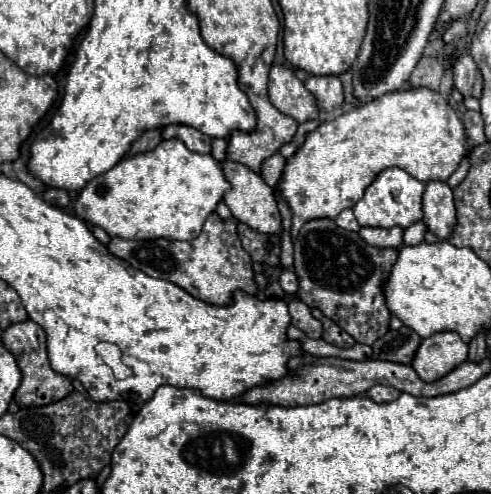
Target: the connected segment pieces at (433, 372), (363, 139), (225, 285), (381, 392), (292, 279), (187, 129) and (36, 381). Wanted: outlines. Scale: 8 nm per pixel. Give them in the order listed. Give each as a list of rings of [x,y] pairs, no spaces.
[[[437,332],[425,338],[415,354],[413,368],[425,382],[435,382],[467,360],[467,342],[457,332]]]
[[[429,88],[395,90],[367,104],[355,106],[353,110],[343,112],[335,120],[321,122],[313,132],[305,136],[303,146],[291,158],[285,160],[281,182],[277,186],[281,198],[287,202],[293,216],[293,238],[297,238],[301,226],[307,220],[335,218],[341,210],[353,208],[355,202],[363,198],[365,188],[385,168],[399,166],[421,182],[429,182],[433,178],[445,182],[457,170],[461,158],[469,152],[471,146],[465,142],[465,128],[457,118],[455,110],[439,92]]]
[[[215,212],[209,214],[205,220],[205,226],[201,234],[191,242],[175,242],[175,240],[123,240],[123,238],[111,238],[107,244],[111,254],[117,254],[125,262],[129,262],[133,268],[153,276],[169,280],[195,298],[223,306],[229,304],[229,298],[235,290],[245,290],[247,294],[257,294],[257,284],[253,280],[253,266],[249,254],[243,250],[241,240],[237,236],[237,218],[221,220]]]
[[[373,386],[369,392],[367,392],[367,396],[371,396],[375,402],[391,402],[391,400],[395,400],[395,398],[399,398],[399,390],[397,388],[393,388],[393,386]]]
[[[285,270],[281,274],[281,280],[279,280],[281,288],[287,292],[287,294],[295,294],[297,288],[299,288],[299,282],[297,282],[297,276],[293,274],[293,270]]]
[[[167,126],[163,130],[163,138],[179,138],[191,152],[199,152],[199,154],[209,154],[211,146],[209,146],[209,136],[191,128],[191,126]]]
[[[25,320],[25,322],[17,322],[17,324],[9,326],[3,332],[3,346],[15,356],[15,360],[21,368],[21,374],[23,374],[21,386],[15,392],[15,400],[19,400],[27,392],[33,392],[37,396],[39,404],[49,404],[49,402],[57,402],[57,400],[65,398],[73,390],[71,380],[67,376],[51,370],[49,358],[47,358],[47,348],[45,348],[45,332],[33,320]]]

